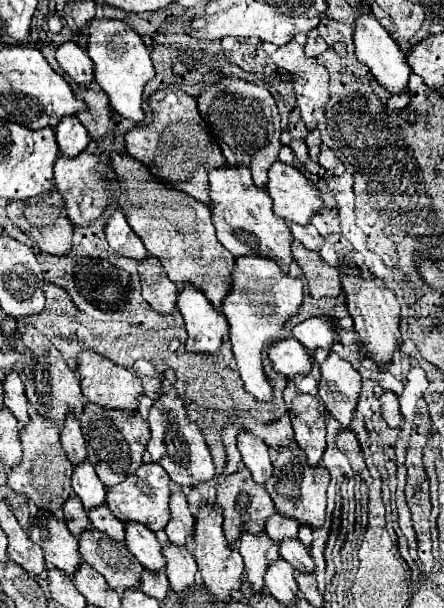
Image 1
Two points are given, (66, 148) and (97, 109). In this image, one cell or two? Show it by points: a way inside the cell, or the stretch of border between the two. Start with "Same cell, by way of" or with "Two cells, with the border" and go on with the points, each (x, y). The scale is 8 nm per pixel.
Two cells, with the border (77, 116), (80, 119), (80, 122), (86, 127), (86, 130), (90, 135), (91, 141)

